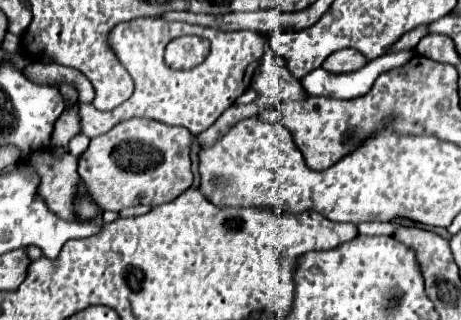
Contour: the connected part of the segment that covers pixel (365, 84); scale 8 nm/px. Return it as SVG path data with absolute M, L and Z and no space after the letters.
M412 49L402 51L402 53L382 55L350 73L328 73L326 69L320 67L302 79L302 87L306 89L308 95L322 95L322 97L343 100L356 99L370 91L374 79L380 75L380 71L398 67L400 63L406 63L412 55L414 55Z

